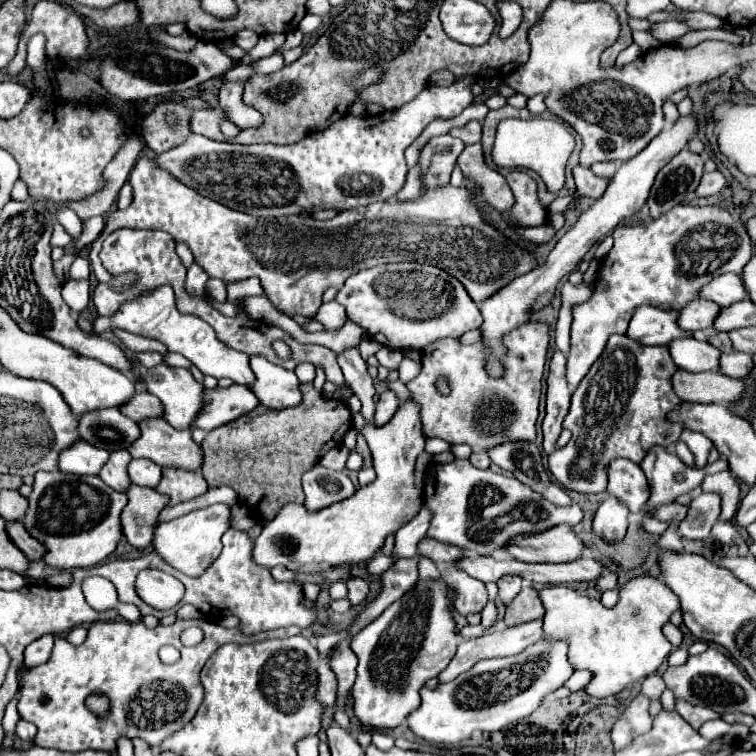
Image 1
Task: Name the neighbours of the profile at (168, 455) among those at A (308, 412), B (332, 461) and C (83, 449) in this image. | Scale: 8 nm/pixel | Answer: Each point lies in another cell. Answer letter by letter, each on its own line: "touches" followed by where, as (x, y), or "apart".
A: touches (202, 456)
B: apart
C: apart

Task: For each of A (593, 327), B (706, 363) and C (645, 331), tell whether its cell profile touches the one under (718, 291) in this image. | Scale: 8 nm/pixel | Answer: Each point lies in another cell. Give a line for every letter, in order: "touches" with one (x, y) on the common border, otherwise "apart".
A: touches (715, 277)
B: apart
C: apart

